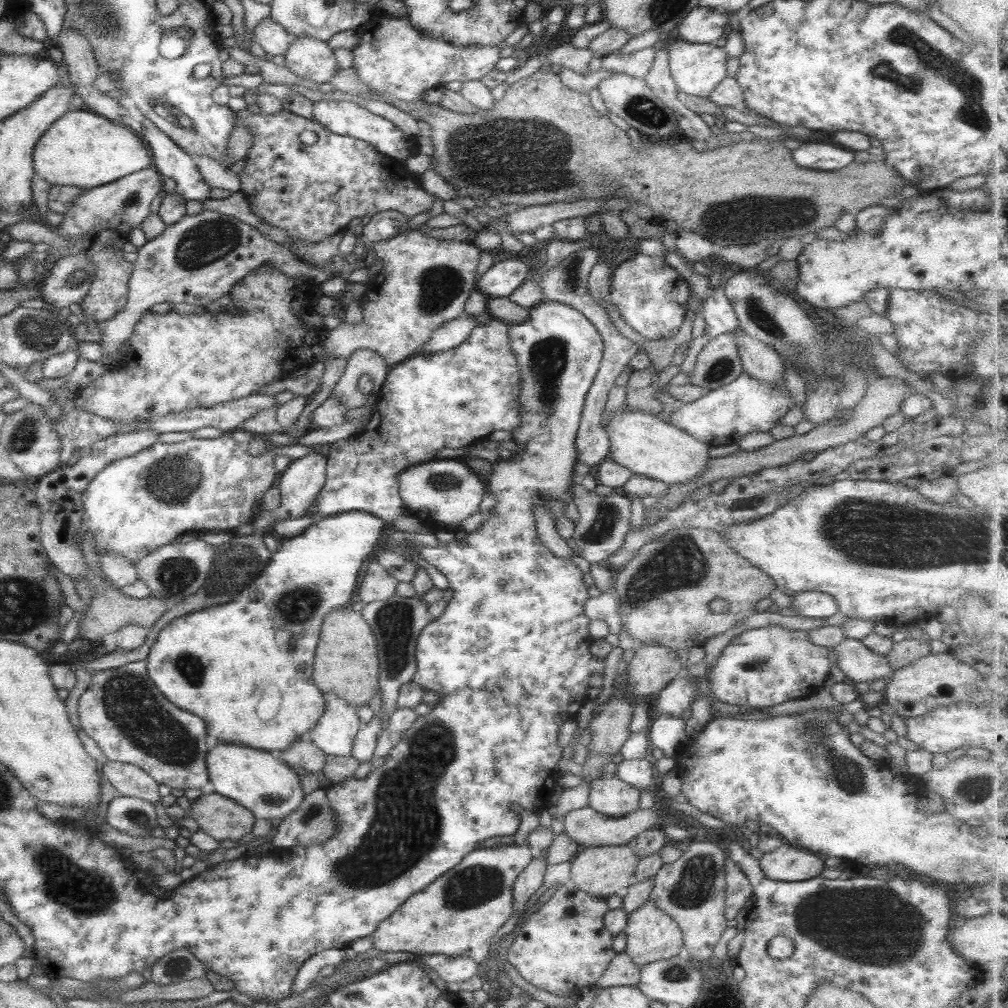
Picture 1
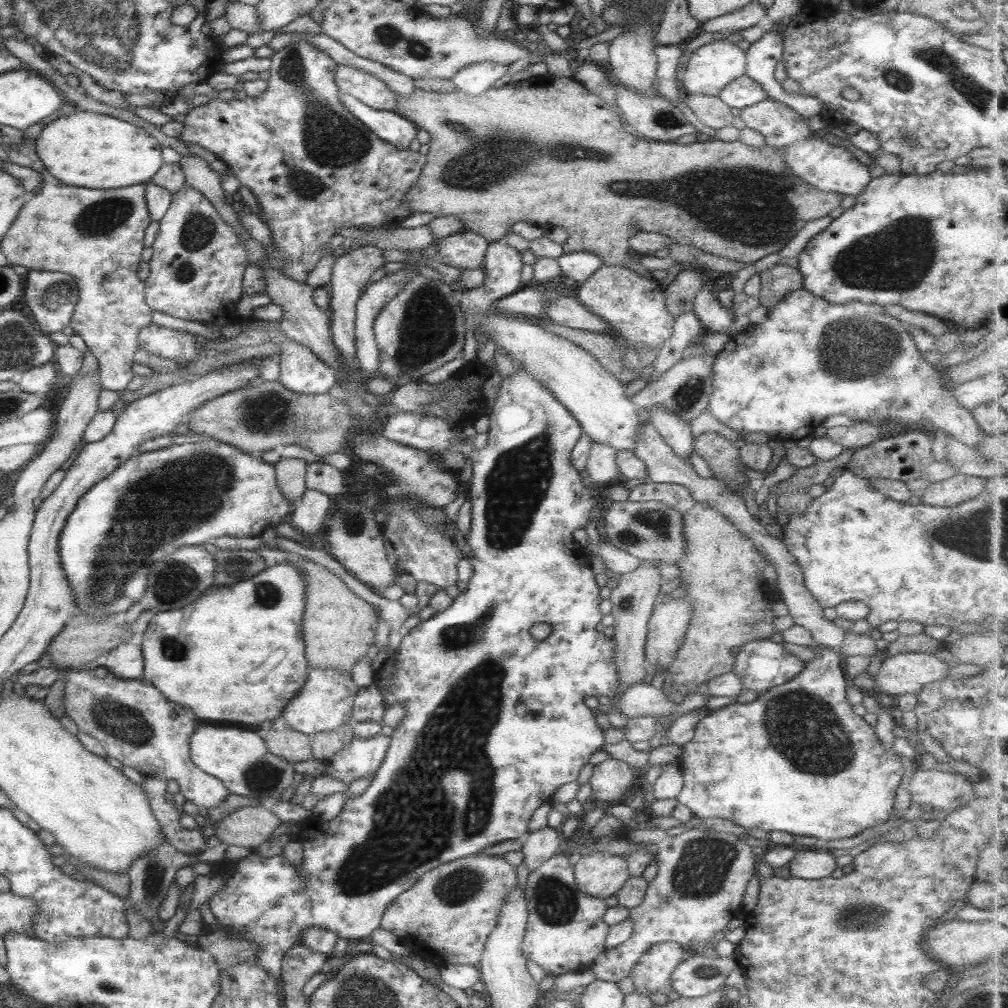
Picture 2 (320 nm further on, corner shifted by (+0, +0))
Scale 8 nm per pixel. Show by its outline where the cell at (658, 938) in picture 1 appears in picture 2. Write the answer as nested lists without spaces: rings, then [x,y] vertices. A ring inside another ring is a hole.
[[[674,942],[651,945],[628,974],[635,988],[634,992],[645,996],[654,992],[668,992],[671,973],[684,959],[684,951]]]

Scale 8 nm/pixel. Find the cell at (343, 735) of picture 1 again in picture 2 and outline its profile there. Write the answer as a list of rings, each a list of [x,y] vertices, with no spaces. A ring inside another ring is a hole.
[[[308,667],[307,678],[297,694],[285,704],[281,718],[286,729],[311,737],[317,732],[327,732],[351,722],[352,701],[357,693],[357,685],[353,684],[350,672],[335,670],[319,670]]]

